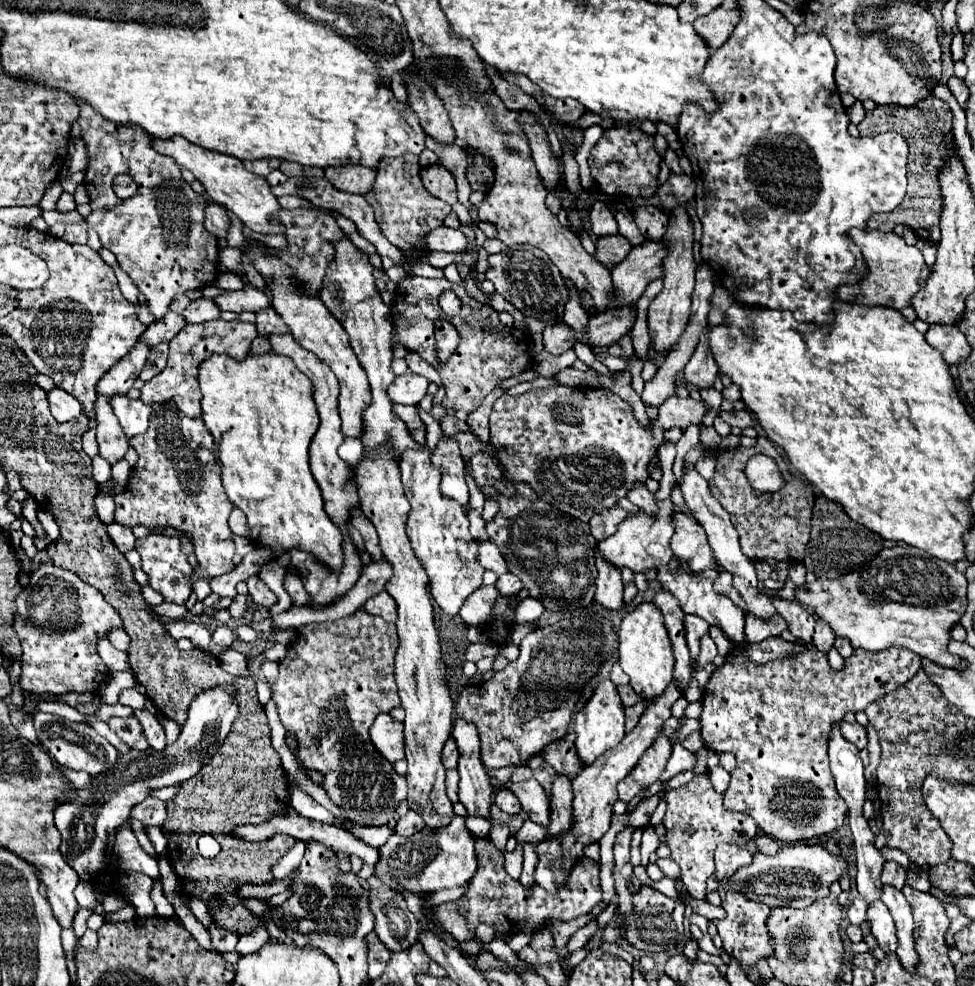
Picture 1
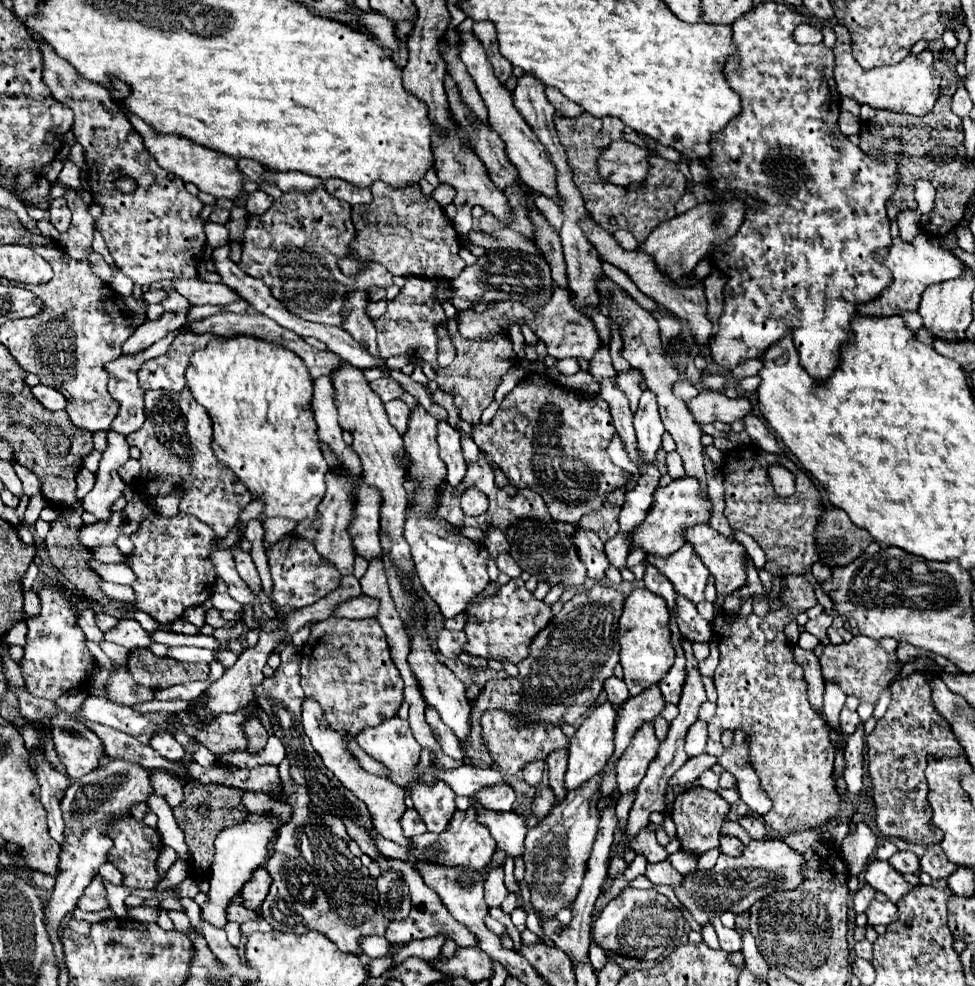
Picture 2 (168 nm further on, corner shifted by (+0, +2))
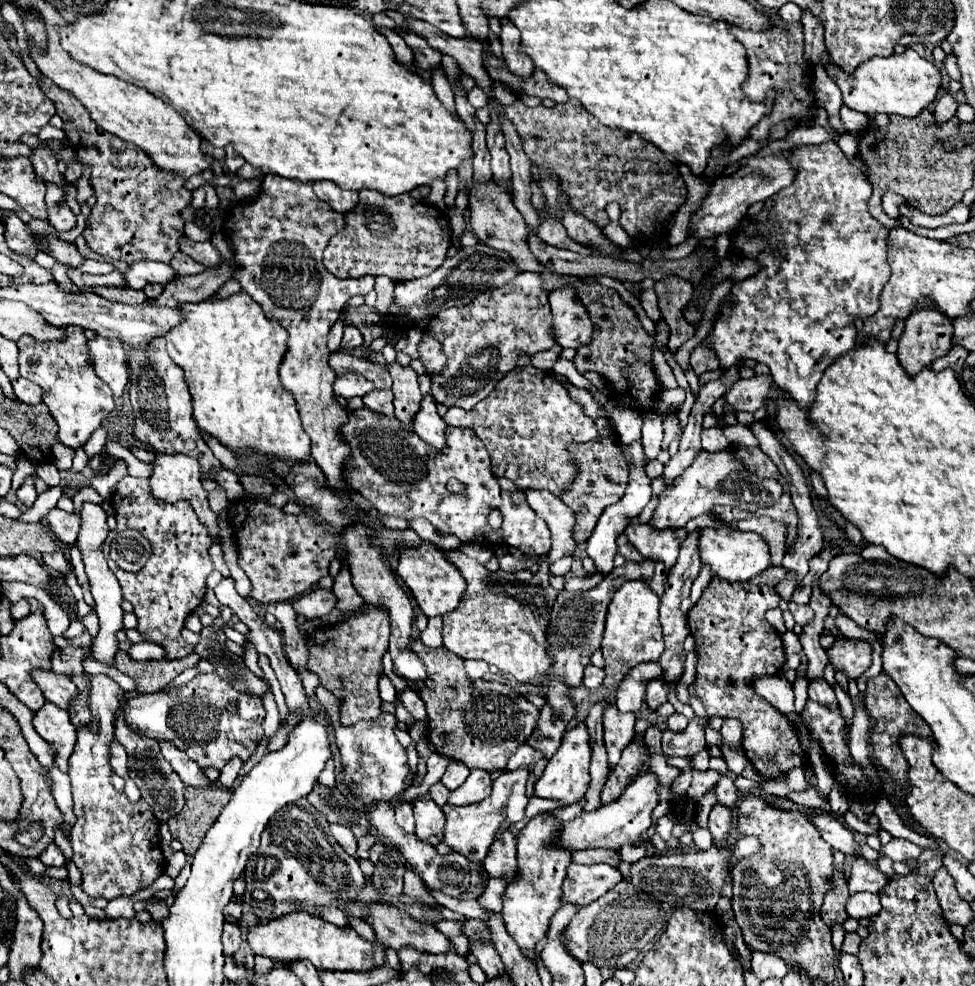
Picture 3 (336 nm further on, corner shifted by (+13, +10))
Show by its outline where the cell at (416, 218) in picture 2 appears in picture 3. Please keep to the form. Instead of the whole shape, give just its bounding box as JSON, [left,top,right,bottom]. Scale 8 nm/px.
[323,188,451,282]

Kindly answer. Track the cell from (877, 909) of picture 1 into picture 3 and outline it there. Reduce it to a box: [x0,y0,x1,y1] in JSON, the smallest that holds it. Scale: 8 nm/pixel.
[847,892,881,918]

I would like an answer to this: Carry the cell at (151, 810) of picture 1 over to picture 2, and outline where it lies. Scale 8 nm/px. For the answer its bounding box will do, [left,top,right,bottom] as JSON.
[152,770,184,808]

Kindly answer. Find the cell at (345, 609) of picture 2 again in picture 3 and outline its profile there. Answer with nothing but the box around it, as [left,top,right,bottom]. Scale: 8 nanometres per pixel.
[293,590,337,618]

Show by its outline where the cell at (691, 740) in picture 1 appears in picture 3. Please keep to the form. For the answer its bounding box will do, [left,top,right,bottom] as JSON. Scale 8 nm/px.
[667,714,687,732]

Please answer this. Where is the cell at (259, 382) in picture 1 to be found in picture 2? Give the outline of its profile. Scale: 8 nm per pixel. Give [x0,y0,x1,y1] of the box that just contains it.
[186,334,328,522]

